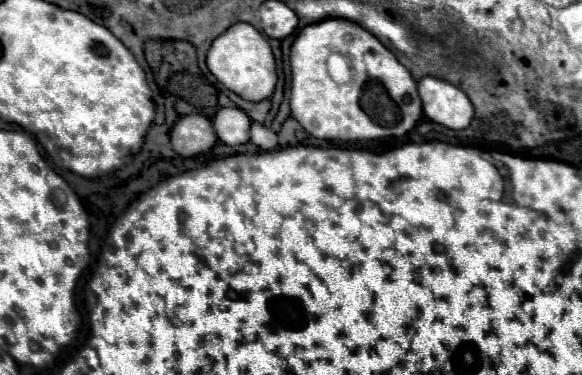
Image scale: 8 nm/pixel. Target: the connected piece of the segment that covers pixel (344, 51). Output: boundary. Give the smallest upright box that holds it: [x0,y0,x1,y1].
[289,18,421,142]

